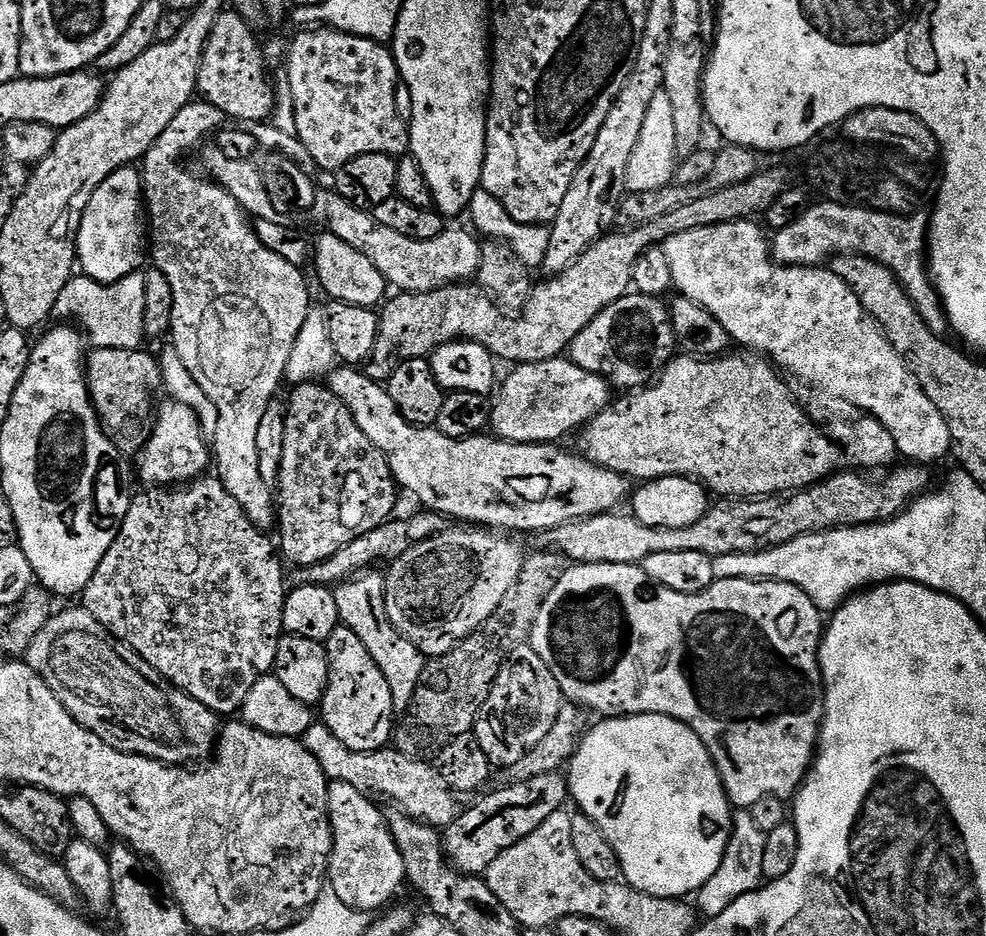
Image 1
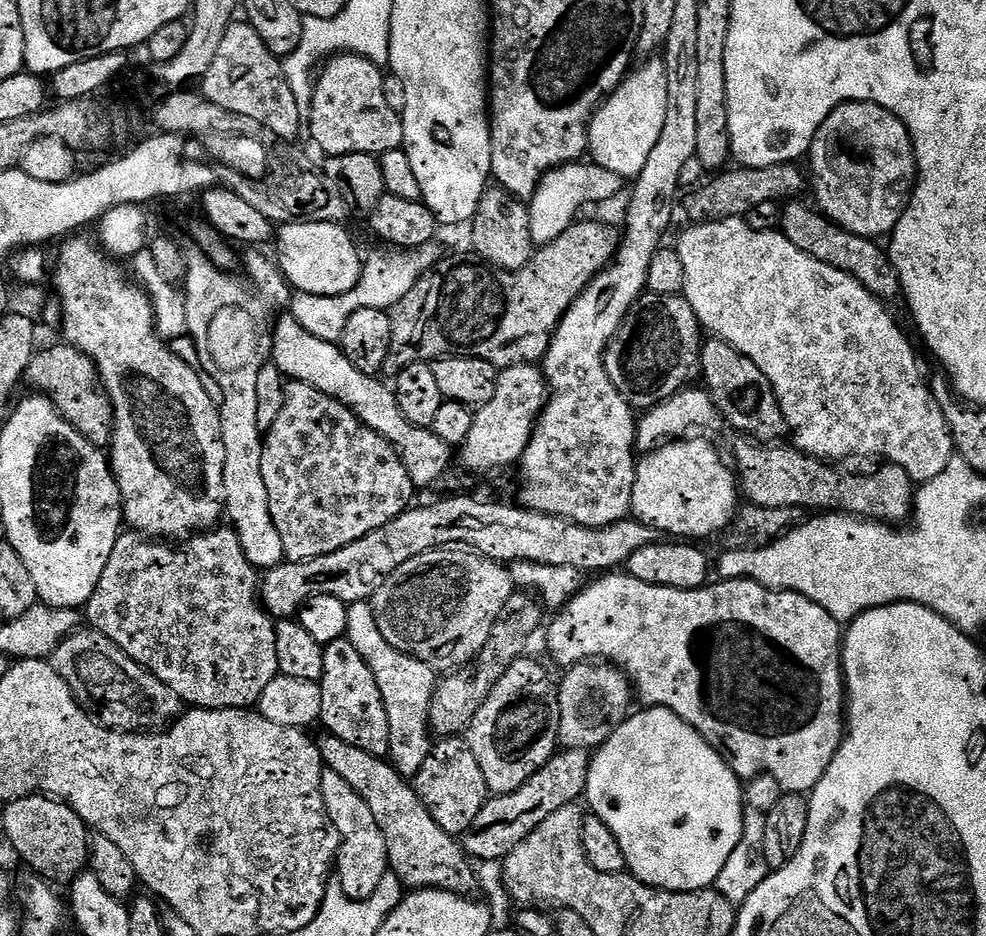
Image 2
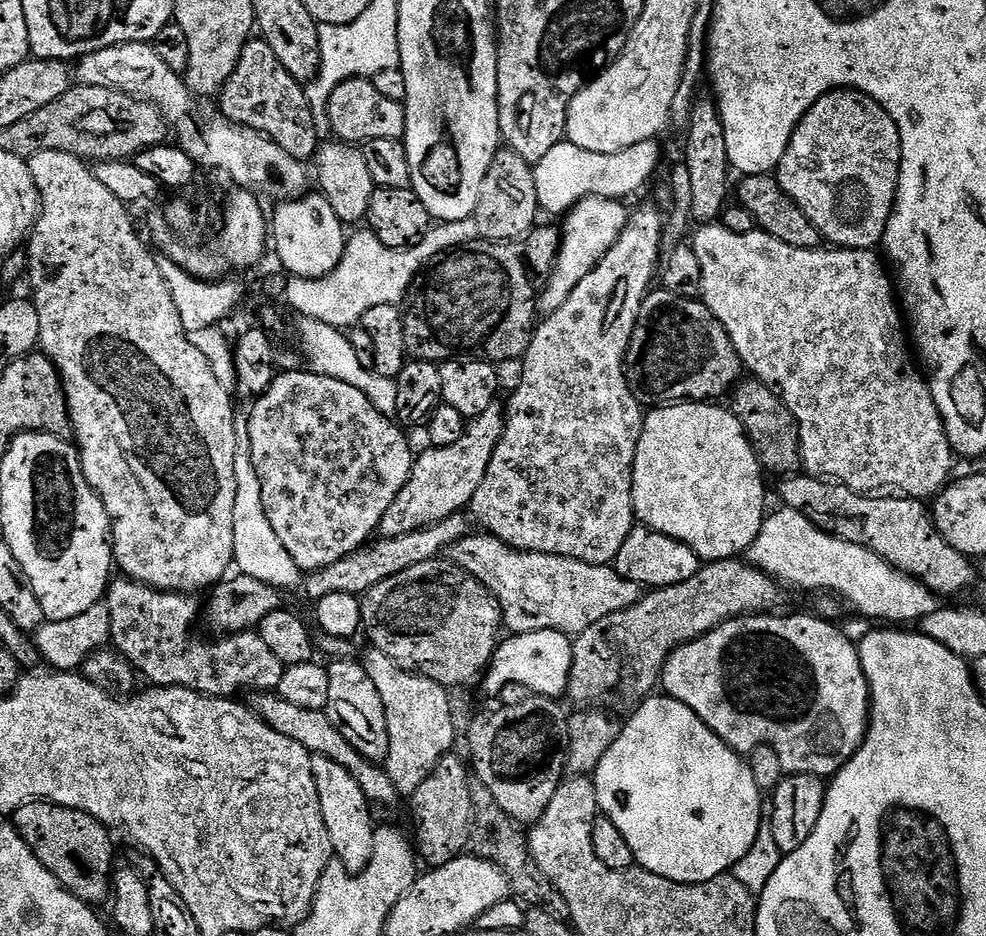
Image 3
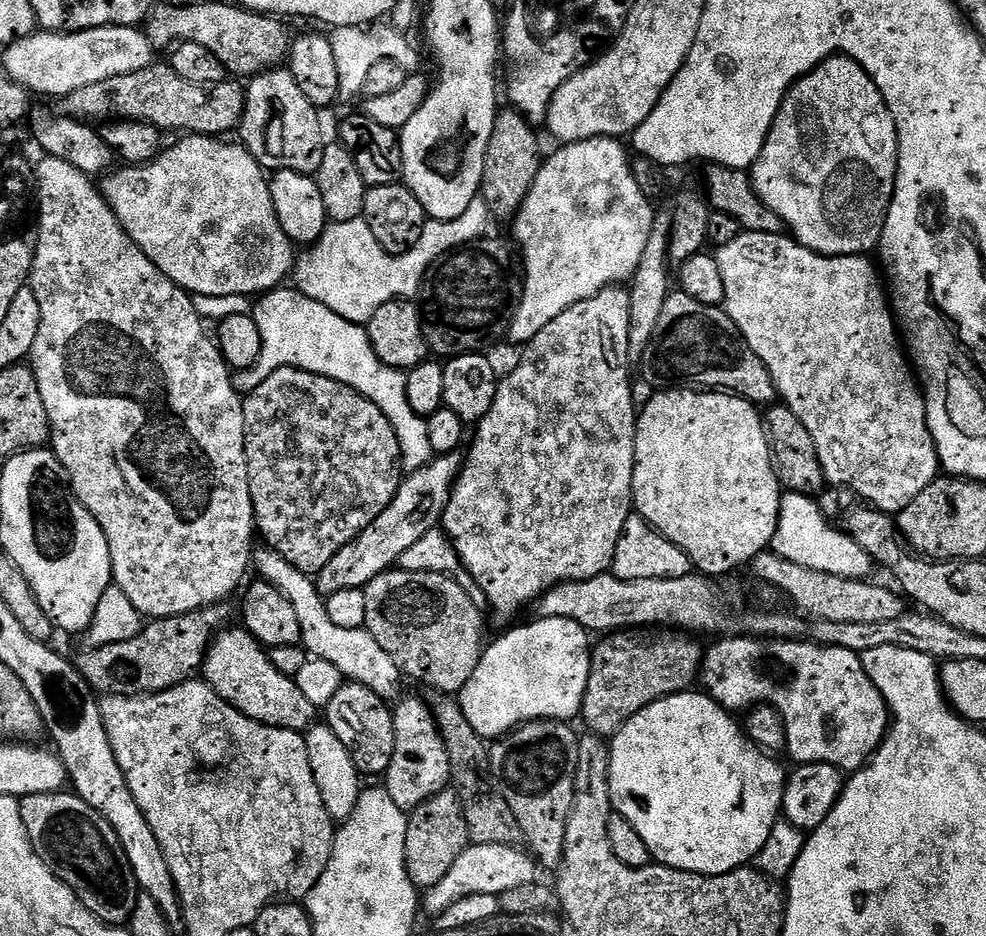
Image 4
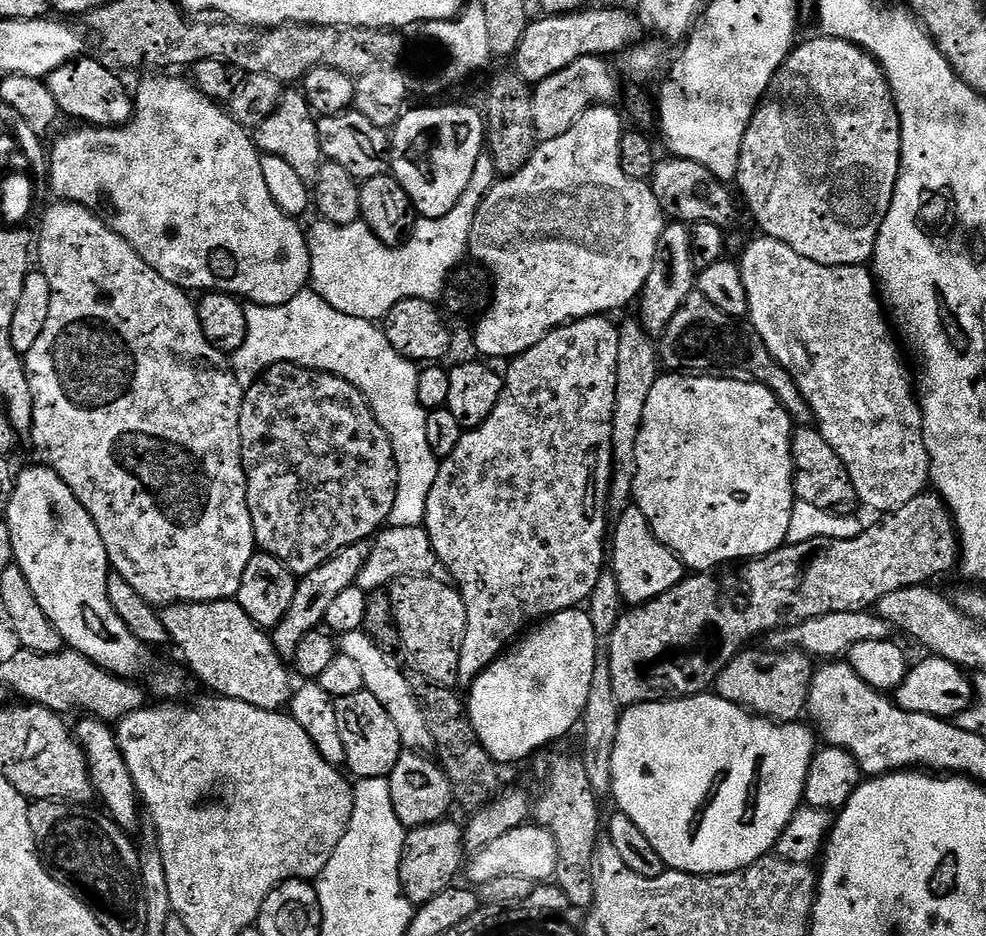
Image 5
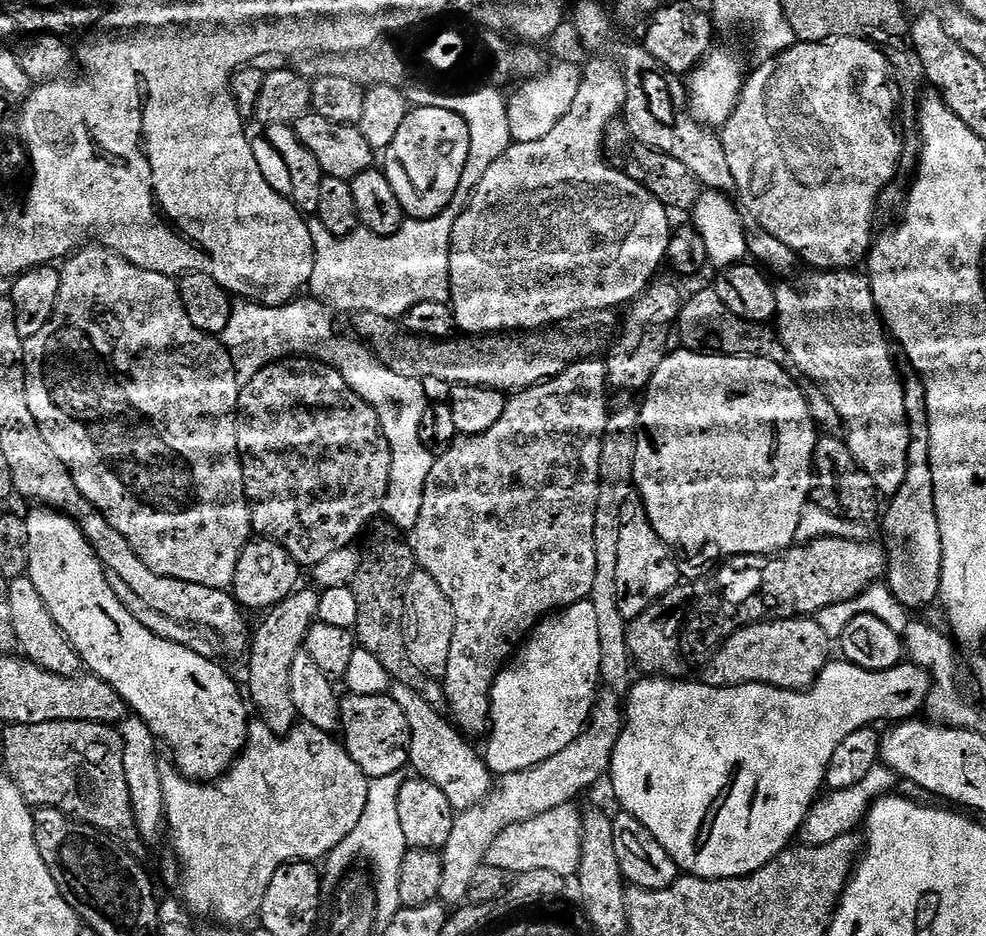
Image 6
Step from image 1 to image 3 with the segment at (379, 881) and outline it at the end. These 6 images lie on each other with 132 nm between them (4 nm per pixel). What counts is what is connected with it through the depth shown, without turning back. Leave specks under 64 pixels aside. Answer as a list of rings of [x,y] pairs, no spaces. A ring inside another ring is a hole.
[[[313,755],[314,786],[318,786],[318,802],[322,806],[322,818],[326,822],[326,830],[330,834],[330,842],[335,859],[346,866],[350,873],[361,872],[370,866],[370,858],[374,854],[374,834],[376,828],[372,824],[373,805],[362,794],[362,786],[350,778],[350,770],[346,766],[338,766],[338,762],[330,762],[330,758]]]

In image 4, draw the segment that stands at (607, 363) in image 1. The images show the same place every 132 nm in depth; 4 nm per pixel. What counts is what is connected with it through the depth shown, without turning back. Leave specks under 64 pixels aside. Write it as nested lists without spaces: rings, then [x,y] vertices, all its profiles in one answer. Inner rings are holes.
[[[672,290],[666,298],[658,328],[642,359],[644,380],[652,390],[667,390],[673,386],[693,390],[715,390],[741,396],[757,406],[777,403],[778,393],[766,370],[766,362],[750,350],[740,338],[723,307],[694,302],[686,293]]]

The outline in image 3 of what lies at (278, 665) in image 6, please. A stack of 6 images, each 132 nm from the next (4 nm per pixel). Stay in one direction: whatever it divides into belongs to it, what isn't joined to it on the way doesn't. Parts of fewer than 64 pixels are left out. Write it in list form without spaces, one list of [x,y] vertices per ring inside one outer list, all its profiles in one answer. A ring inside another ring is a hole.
[[[503,403],[492,404],[486,410],[482,410],[482,414],[467,421],[462,438],[458,438],[458,442],[454,442],[454,446],[425,447],[425,452],[421,456],[419,453],[412,461],[412,473],[406,486],[402,486],[398,498],[394,498],[394,502],[390,502],[390,510],[386,510],[380,523],[379,535],[398,538],[402,534],[414,534],[414,530],[434,526],[434,522],[442,522],[442,518],[450,518],[456,512],[464,512],[471,505],[474,494],[478,494],[478,486],[482,486],[482,478],[486,478],[490,458],[494,458],[494,450],[504,433],[505,411]]]

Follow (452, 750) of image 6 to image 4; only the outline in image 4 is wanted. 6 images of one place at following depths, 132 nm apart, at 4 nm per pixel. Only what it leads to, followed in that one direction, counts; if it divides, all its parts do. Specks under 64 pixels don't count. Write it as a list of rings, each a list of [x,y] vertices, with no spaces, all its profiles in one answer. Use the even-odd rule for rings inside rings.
[[[264,546],[261,549],[261,552],[259,549],[254,556],[255,571],[257,568],[260,571],[257,572],[259,579],[270,581],[289,600],[290,606],[294,606],[298,626],[302,626],[300,644],[306,649],[309,657],[330,662],[343,674],[345,681],[366,686],[383,700],[395,701],[401,695],[399,692],[402,673],[394,658],[390,658],[390,654],[386,654],[386,650],[382,650],[382,646],[374,642],[367,628],[342,630],[342,626],[334,626],[325,597],[317,590],[315,579],[309,573],[299,572],[294,566],[290,566],[290,562],[286,562],[273,548]]]

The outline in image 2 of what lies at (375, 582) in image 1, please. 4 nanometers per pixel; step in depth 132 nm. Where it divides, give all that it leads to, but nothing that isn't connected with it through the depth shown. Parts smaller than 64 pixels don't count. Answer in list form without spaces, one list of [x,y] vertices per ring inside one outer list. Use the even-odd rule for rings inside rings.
[[[361,602],[348,605],[346,614],[348,630],[346,638],[362,654],[366,666],[374,674],[378,682],[378,690],[382,694],[382,702],[386,706],[386,722],[390,726],[390,742],[388,756],[390,763],[401,776],[415,778],[418,770],[422,770],[422,762],[432,753],[434,733],[429,725],[432,695],[436,693],[438,683],[437,669],[426,662],[390,646],[386,638],[382,638],[382,630],[378,628],[378,618],[374,616],[371,603]]]

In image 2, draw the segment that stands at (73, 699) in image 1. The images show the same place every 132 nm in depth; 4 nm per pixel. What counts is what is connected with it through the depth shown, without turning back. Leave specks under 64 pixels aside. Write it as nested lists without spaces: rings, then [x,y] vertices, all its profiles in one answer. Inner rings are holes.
[[[81,630],[72,633],[60,643],[58,650],[54,650],[50,663],[56,673],[68,683],[81,705],[89,713],[95,714],[105,728],[117,732],[154,732],[167,729],[181,715],[182,701],[178,694],[174,694],[174,690],[170,690],[170,686],[162,683],[153,672],[147,672],[138,662],[134,662],[134,658],[130,658],[101,632]]]

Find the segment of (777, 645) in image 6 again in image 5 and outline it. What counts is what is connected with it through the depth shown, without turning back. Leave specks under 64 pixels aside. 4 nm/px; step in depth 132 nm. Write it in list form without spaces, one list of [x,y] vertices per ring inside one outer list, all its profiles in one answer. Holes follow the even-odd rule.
[[[752,648],[749,652],[738,653],[733,660],[731,657],[719,669],[715,695],[734,702],[739,708],[755,712],[757,716],[765,716],[767,720],[781,724],[799,721],[805,715],[808,691],[812,688],[813,657],[799,648],[785,648],[783,652],[763,651]]]

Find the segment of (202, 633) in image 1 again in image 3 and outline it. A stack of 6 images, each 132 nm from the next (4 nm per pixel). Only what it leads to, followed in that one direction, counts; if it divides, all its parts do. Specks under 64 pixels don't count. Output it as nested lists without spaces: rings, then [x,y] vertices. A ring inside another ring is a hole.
[[[127,578],[113,579],[106,593],[106,603],[110,610],[112,630],[111,643],[115,645],[121,656],[144,676],[152,686],[162,688],[189,688],[195,692],[203,692],[205,696],[232,698],[239,688],[252,688],[256,692],[270,692],[279,689],[285,665],[274,658],[274,653],[262,642],[259,631],[238,632],[216,638],[213,644],[207,644],[200,636],[192,633],[196,620],[201,619],[202,604],[195,595],[183,592],[159,592],[149,584],[140,584]]]

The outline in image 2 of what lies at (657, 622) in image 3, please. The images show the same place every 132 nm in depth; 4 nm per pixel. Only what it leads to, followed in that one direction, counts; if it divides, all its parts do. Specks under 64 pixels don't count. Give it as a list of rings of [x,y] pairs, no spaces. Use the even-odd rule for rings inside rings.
[[[607,662],[574,664],[565,672],[568,673],[558,680],[559,747],[595,750],[606,743],[610,734],[614,734],[614,730],[618,730],[633,711],[632,682],[615,664]]]

